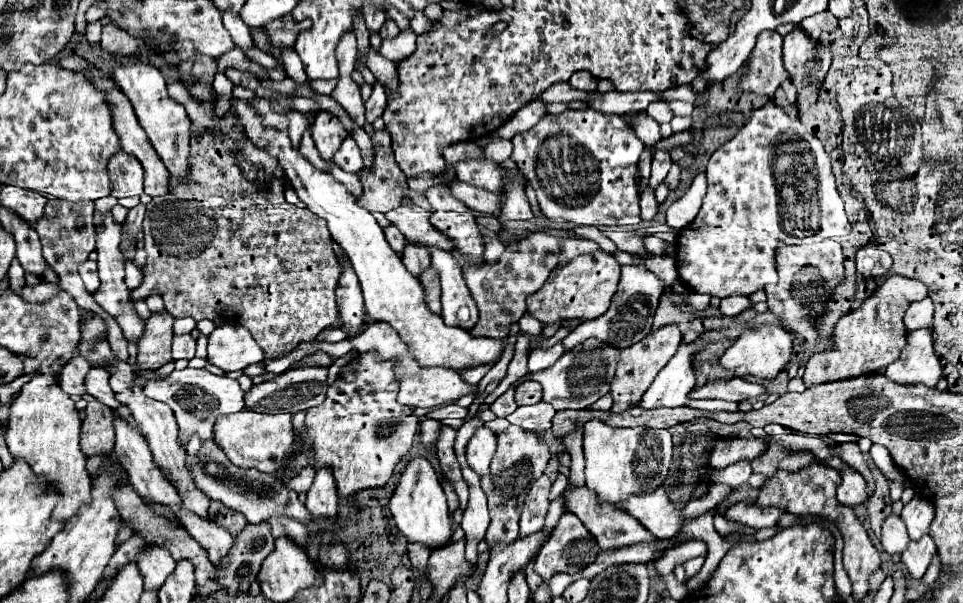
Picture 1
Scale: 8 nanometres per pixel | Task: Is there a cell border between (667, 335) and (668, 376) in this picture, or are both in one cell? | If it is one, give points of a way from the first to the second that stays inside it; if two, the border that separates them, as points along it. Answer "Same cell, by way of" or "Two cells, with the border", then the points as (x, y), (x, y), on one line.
Two cells, with the border (639, 405), (642, 401), (642, 396), (656, 379), (659, 369), (666, 366), (673, 358), (673, 353), (678, 351), (680, 344), (685, 339)

